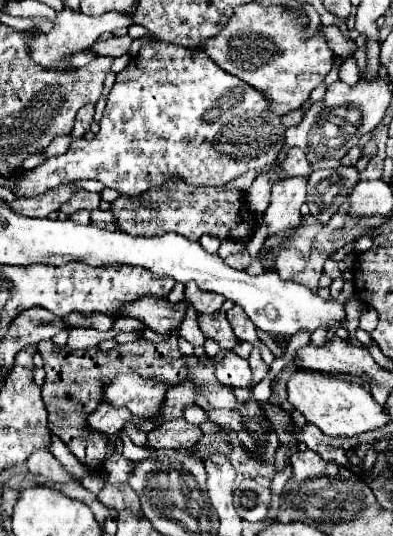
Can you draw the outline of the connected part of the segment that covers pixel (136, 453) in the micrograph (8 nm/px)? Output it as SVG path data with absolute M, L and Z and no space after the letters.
M121 433L119 436L123 441L123 456L125 456L127 460L139 461L145 458L150 458L151 456L155 456L151 449L146 447L138 447L133 444L126 434Z

